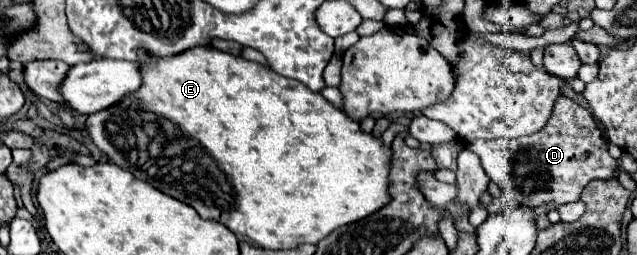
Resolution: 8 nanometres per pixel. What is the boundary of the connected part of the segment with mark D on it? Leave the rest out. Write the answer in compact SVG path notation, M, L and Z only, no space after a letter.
M564 95L556 101L548 125L538 133L518 139L472 141L468 147L480 157L486 175L496 181L506 195L516 203L528 203L530 207L550 201L556 205L578 201L588 181L614 177L618 165L618 161L608 153L608 145L592 115Z

